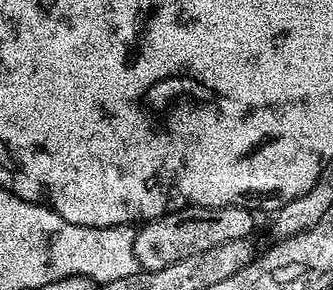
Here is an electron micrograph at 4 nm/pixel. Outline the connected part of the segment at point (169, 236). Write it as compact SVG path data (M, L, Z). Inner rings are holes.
M228 205L226 209L212 210L211 216L172 217L166 215L155 221L146 221L136 230L137 238L133 250L137 264L142 270L165 268L185 257L196 256L209 248L219 247L231 240L252 238L254 210L243 209L239 205ZM213 217L213 221L211 218Z

